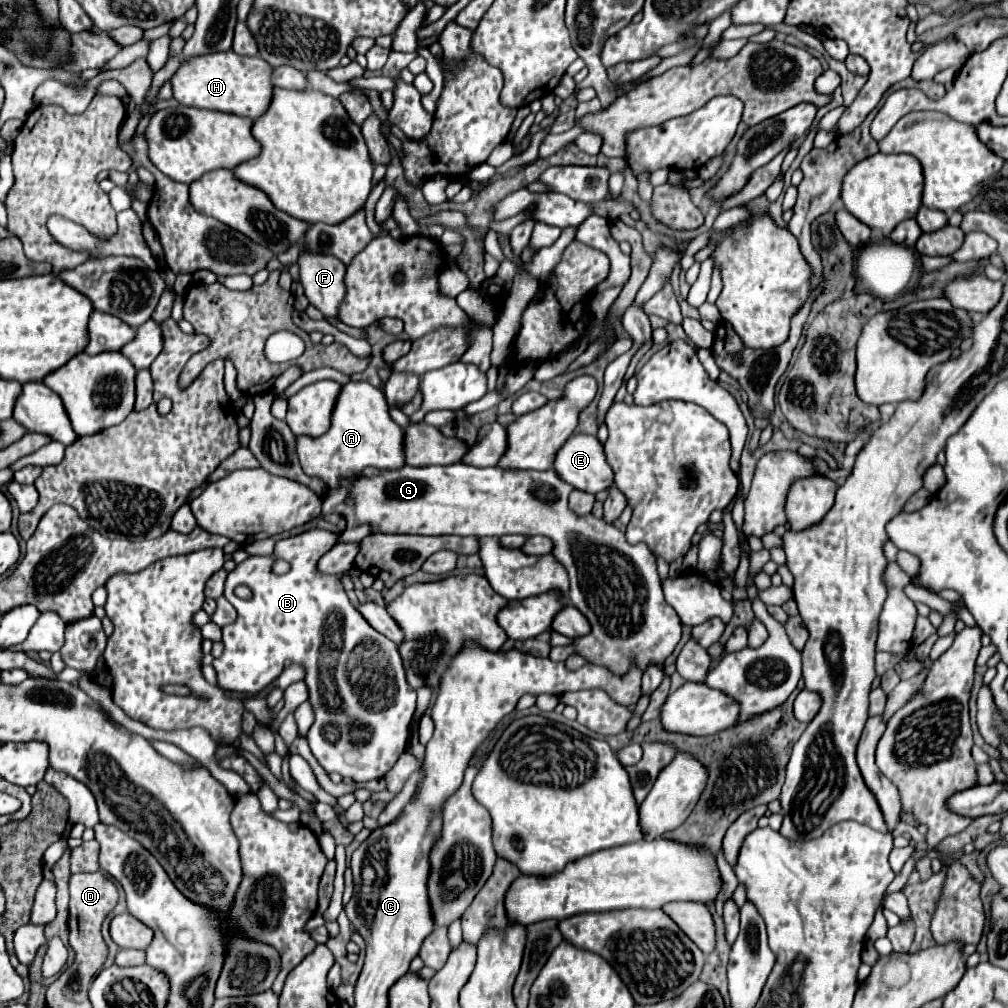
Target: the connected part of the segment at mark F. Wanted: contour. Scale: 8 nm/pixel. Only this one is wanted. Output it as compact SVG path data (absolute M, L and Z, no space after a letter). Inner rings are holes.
M301 250L301 284L311 306L325 318L339 320L339 306L345 300L345 264L331 256L319 256Z

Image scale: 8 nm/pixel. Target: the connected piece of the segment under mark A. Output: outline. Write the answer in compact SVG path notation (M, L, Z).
M349 382L343 386L331 428L319 438L295 436L295 454L305 474L317 476L329 490L339 488L341 480L359 476L365 468L399 470L405 466L405 430L389 416L385 394L369 382Z

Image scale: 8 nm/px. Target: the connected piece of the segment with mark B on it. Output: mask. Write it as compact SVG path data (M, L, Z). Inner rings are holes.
M311 528L311 530L305 530L297 536L291 536L291 538L283 538L275 544L275 550L271 556L249 556L247 560L243 560L241 564L235 566L233 572L229 572L227 576L227 582L225 582L225 598L235 606L237 610L237 620L235 624L231 626L225 626L223 628L223 644L225 644L225 652L221 658L213 660L215 664L215 670L219 674L219 686L223 686L225 690L239 690L239 692L259 692L263 690L265 684L273 682L279 674L281 674L281 668L285 662L291 662L291 664L299 664L305 668L305 682L307 682L307 688L309 688L309 702L313 706L313 714L315 714L315 722L313 726L309 728L307 732L307 740L309 740L309 748L313 752L313 756L319 760L319 764L325 768L325 772L337 772L341 774L343 778L353 778L355 782L365 782L365 780L373 780L373 778L383 778L391 768L393 764L399 760L399 756L407 750L407 742L409 742L409 724L413 720L413 714L415 714L415 704L417 704L417 696L415 696L415 690L411 690L407 686L407 680L405 680L405 674L403 674L403 666L399 662L399 652L397 652L397 644L391 642L389 638L385 638L383 634L379 634L377 630L373 630L367 620L355 610L355 606L349 602L341 582L339 582L339 576L323 576L315 570L315 564L317 560L321 558L323 552L331 550L335 544L335 534L333 532L327 532L327 530L319 530L319 528ZM275 560L285 560L291 564L291 570L283 576L277 576L273 574L273 562ZM239 584L245 584L253 590L253 598L251 600L241 600L235 596L235 588Z

